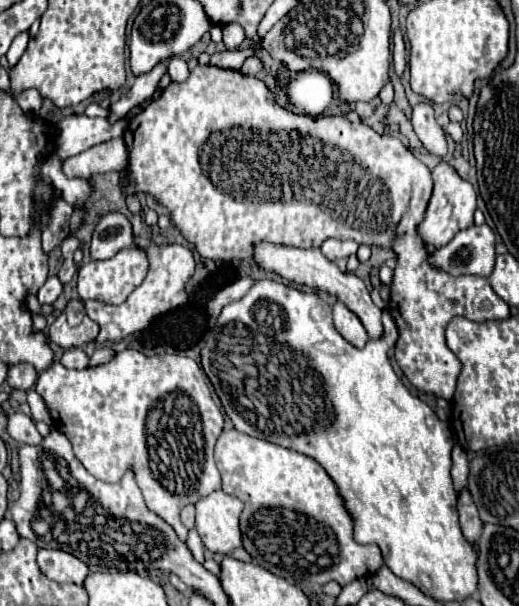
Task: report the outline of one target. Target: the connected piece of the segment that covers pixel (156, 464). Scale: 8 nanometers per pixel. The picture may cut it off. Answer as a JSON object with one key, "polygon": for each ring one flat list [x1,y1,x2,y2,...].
{"polygon":[[125,348,107,364,83,370,69,370,55,362,49,370,39,374,35,390,45,400,55,428,69,438,81,464,95,478,109,484,119,482,125,472,131,470,147,508,161,516,181,542,187,542,189,530,179,520,181,508,195,504,199,498,221,488,221,476,213,460,213,446,223,430,223,412,211,398,207,376,201,366,184,351,147,356,141,350]]}

